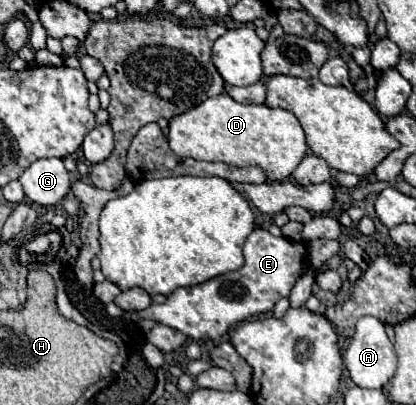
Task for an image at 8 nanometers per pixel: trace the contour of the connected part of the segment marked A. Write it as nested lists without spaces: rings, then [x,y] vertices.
[[[361,317],[357,321],[355,335],[345,351],[345,367],[349,369],[349,375],[355,385],[367,387],[367,389],[381,389],[389,383],[397,369],[397,355],[393,349],[393,343],[389,341],[385,333],[385,325],[377,321],[375,317]]]

